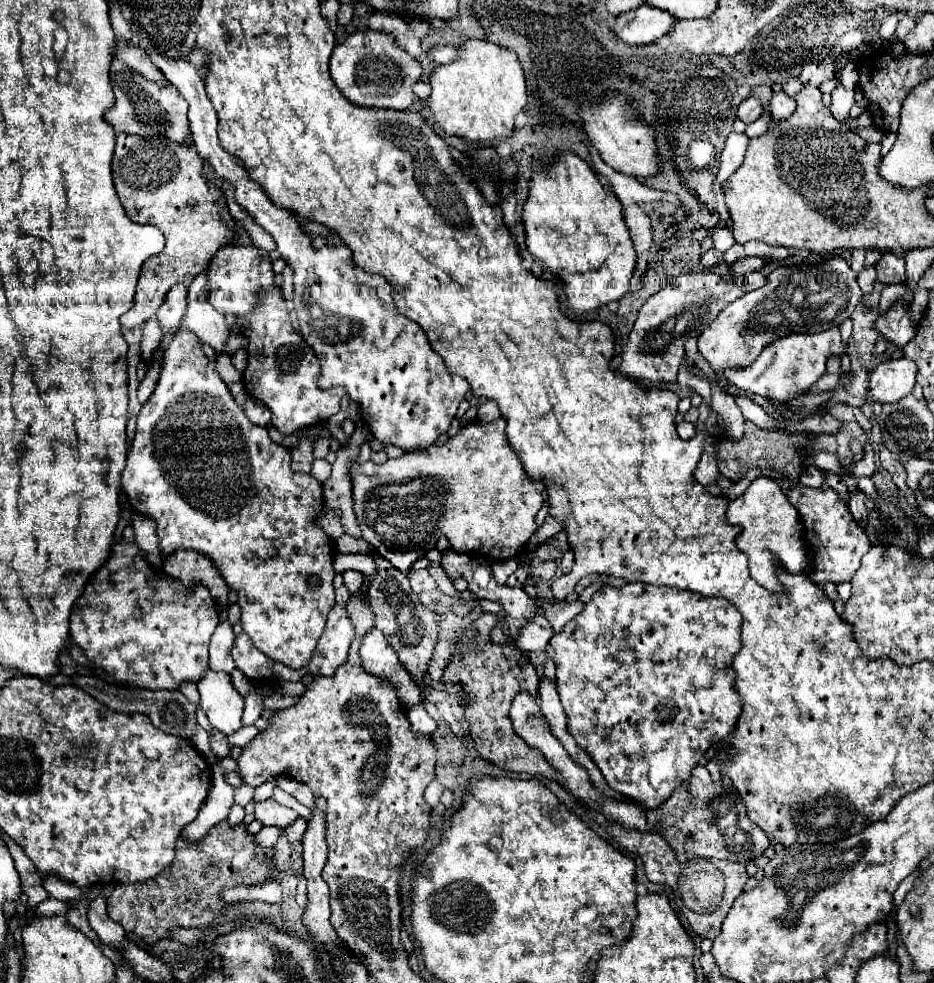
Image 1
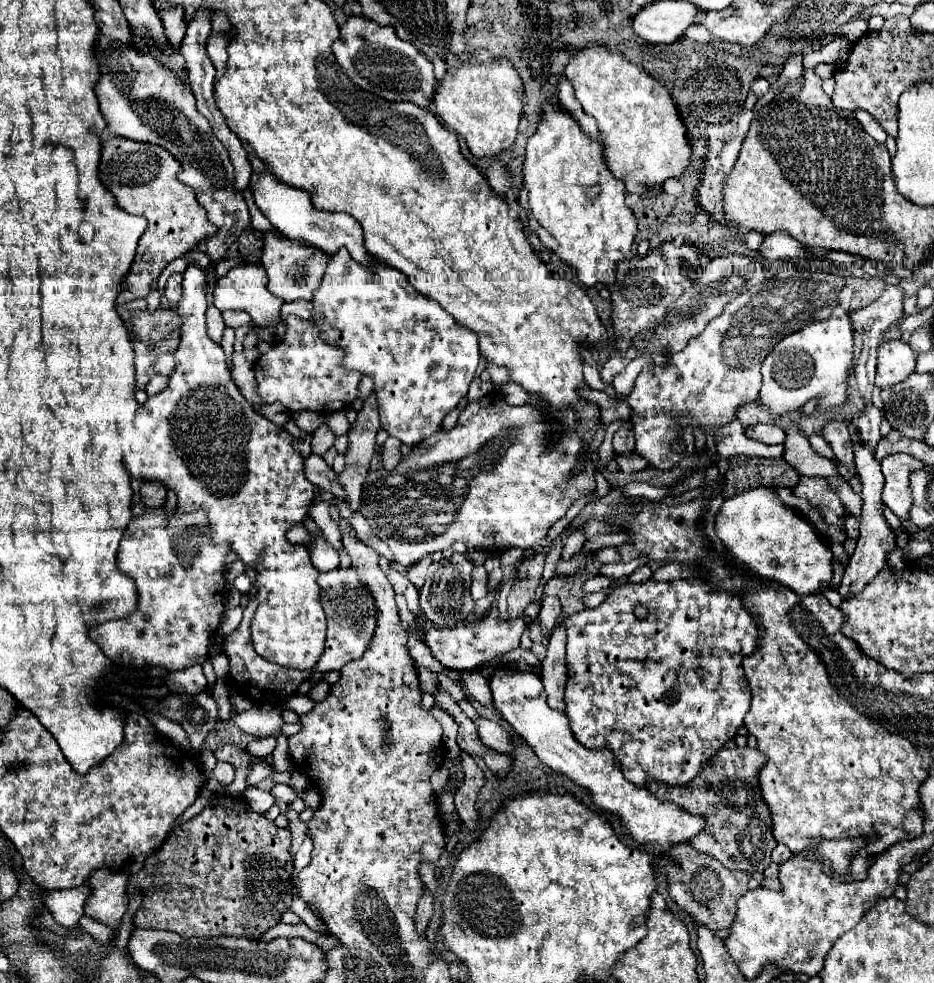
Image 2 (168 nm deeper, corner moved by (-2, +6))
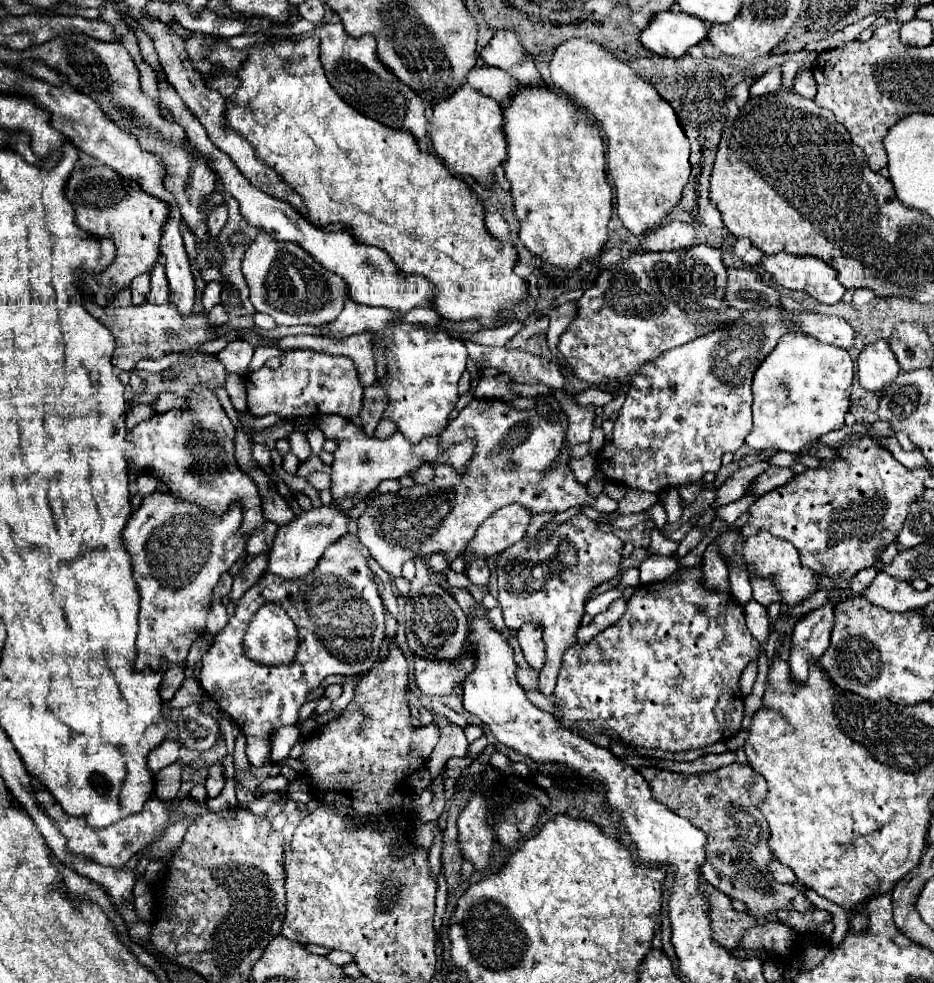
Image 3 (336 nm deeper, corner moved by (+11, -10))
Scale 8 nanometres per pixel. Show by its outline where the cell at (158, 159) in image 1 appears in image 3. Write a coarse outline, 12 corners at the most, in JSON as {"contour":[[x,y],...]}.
{"contour":[[108,166],[74,168],[76,224],[116,242],[88,274],[108,306],[160,260],[168,206]]}

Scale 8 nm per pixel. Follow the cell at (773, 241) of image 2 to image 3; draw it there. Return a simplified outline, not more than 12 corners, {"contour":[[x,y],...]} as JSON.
{"contour":[[764,256],[776,284],[824,304],[842,300],[836,270],[814,256]]}

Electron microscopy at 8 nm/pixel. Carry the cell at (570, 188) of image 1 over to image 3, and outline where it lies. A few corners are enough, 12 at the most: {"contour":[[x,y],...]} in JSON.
{"contour":[[524,88],[504,110],[522,244],[576,270],[610,238],[600,128]]}

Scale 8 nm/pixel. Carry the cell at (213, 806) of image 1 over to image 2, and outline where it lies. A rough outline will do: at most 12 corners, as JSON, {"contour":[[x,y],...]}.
{"contour":[[217,762],[213,776],[221,784],[231,784],[235,768],[227,762]]}

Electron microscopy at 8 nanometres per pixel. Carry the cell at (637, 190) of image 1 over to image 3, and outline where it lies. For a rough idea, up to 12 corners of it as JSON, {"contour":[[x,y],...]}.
{"contour":[[498,30],[480,60],[524,86],[546,88],[518,36]]}

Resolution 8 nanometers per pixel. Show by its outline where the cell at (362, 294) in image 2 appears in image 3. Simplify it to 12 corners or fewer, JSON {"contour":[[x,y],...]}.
{"contour":[[344,300],[322,338],[372,336],[382,418],[438,436],[468,350],[390,308]]}

